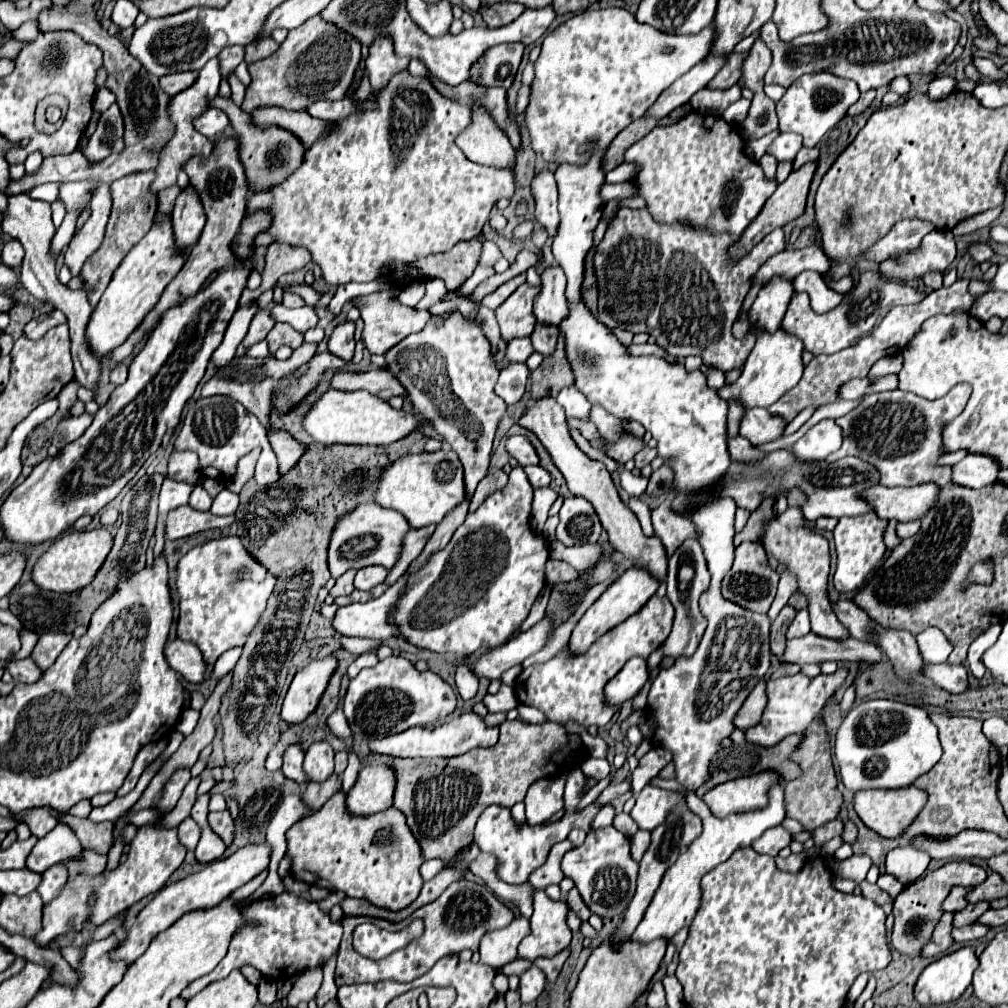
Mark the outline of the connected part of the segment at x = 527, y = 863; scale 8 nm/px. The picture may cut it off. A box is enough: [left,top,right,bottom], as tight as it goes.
[474,769,602,884]

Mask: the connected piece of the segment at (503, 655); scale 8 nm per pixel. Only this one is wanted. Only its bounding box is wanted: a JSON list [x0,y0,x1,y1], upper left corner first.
[472,616,554,680]

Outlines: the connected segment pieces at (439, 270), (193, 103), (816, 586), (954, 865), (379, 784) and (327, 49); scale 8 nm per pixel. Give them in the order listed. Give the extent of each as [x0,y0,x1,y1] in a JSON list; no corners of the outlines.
[[414,238,480,290],[150,58,220,196],[762,506,848,638],[892,860,986,956],[346,764,394,816],[242,16,362,112]]

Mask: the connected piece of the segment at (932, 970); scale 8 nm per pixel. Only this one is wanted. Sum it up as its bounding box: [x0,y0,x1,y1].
[914,946,978,1006]

